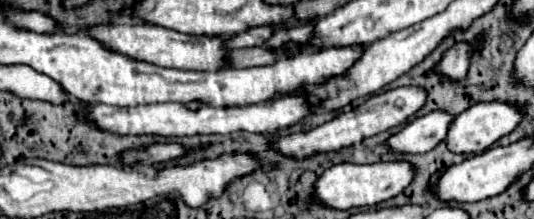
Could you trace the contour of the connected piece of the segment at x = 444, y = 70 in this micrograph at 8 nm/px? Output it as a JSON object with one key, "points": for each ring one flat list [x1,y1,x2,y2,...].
{"points":[[455,42,435,64,431,72,443,76,449,82,461,82,467,78,471,64,471,46,467,42]]}

